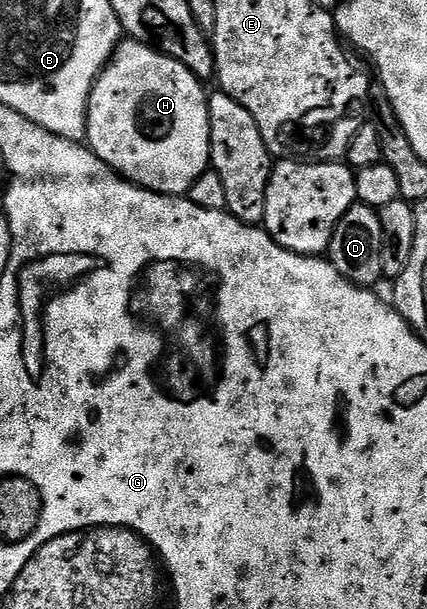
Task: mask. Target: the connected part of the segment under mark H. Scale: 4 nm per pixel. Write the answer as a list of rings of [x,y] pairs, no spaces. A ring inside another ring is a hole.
[[[134,40],[120,41],[111,54],[111,59],[104,66],[99,74],[98,80],[93,84],[91,95],[87,101],[87,136],[86,145],[96,154],[101,161],[117,174],[123,175],[128,182],[142,186],[145,190],[152,190],[158,194],[174,194],[176,196],[186,196],[189,188],[193,188],[193,183],[197,176],[201,176],[211,165],[211,129],[209,128],[209,108],[207,107],[208,91],[203,91],[204,83],[195,77],[185,64],[170,58],[168,54],[162,54],[159,50],[154,50],[151,46],[146,46],[144,42]]]

